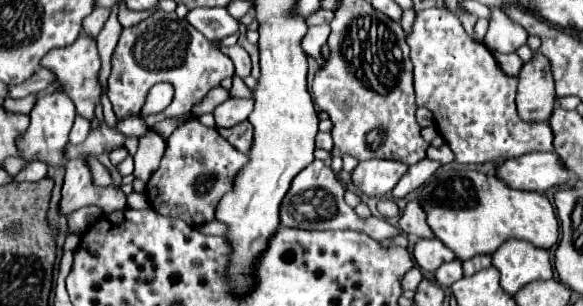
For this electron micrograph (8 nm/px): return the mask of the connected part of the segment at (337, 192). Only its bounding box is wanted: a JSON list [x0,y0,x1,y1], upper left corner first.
[280,161,400,241]

